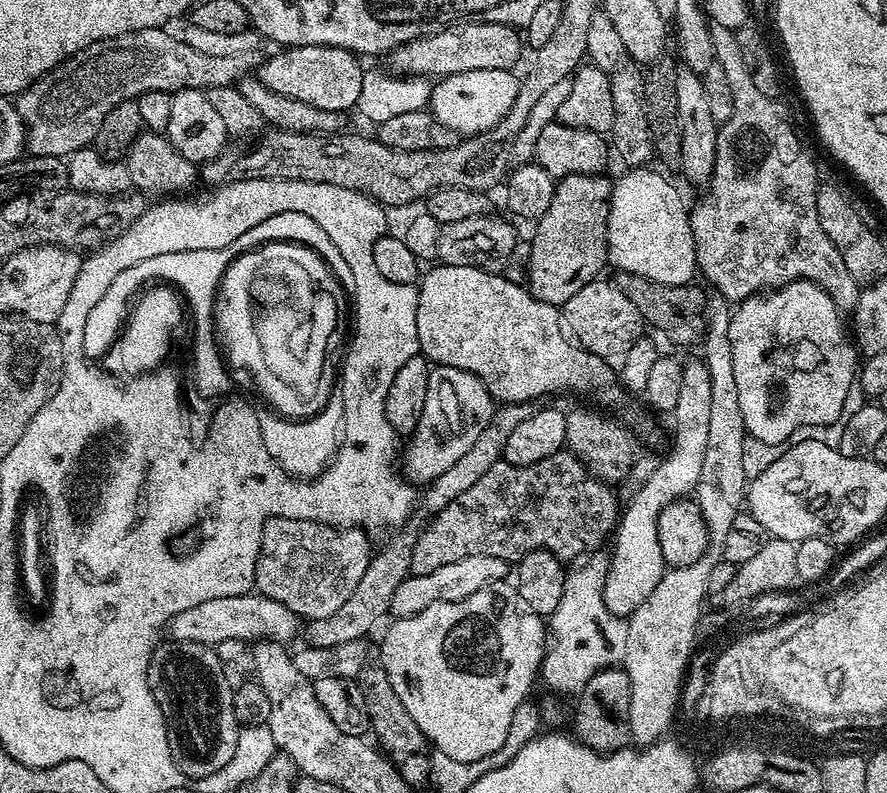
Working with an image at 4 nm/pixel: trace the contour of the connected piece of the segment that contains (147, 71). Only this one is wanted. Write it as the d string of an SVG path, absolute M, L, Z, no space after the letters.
M163 27L143 28L94 42L72 56L67 56L58 67L51 68L42 78L35 80L27 90L15 97L18 114L22 114L24 119L27 151L33 156L67 158L95 141L106 114L110 114L114 106L127 100L135 101L142 94L150 94L150 90L174 93L187 88L207 90L235 85L243 76L255 73L259 69L266 59L265 53L262 53L260 50L248 50L246 54L213 58L211 54L202 54L193 50L191 46L186 46L186 42L179 35L171 36Z

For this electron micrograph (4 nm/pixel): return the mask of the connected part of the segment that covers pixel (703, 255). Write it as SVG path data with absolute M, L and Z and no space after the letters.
M713 23L710 38L716 63L726 70L730 90L734 90L734 114L719 125L716 134L714 170L706 185L708 193L696 205L691 205L688 213L699 275L705 276L716 287L715 291L729 302L748 300L795 280L808 280L826 290L837 308L855 309L862 286L852 277L850 270L846 270L842 254L838 254L834 242L826 238L826 230L822 230L822 222L818 222L818 179L811 154L804 149L787 110L779 104L781 101L762 94L758 86L754 86L746 62L742 62L742 50L735 31Z

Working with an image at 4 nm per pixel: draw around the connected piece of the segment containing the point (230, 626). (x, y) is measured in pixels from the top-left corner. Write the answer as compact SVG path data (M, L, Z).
M259 594L247 596L231 596L230 598L210 598L210 602L202 602L202 606L192 606L190 610L182 610L182 614L172 617L166 625L167 635L174 640L198 642L214 646L218 642L226 642L226 638L238 638L249 642L261 638L277 642L289 642L302 628L301 617L296 616L282 602L274 602Z

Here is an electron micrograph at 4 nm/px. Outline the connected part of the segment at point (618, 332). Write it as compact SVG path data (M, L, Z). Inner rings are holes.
M604 279L591 280L563 304L562 324L567 335L585 352L616 362L645 335L646 325L642 314L638 314L638 306L634 306L611 279Z

